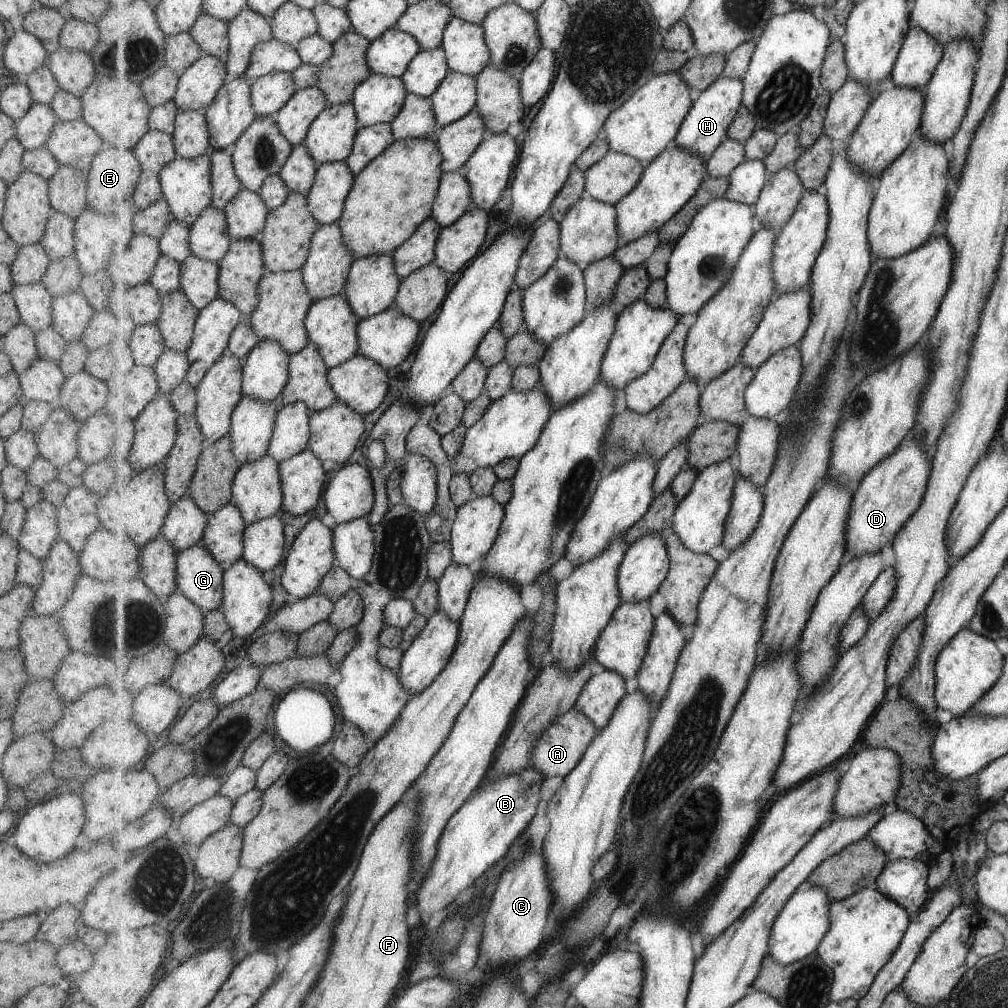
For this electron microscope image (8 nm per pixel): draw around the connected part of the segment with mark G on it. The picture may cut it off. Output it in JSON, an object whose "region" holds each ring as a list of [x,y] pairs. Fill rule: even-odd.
{"region":[[[199,543],[178,554],[178,583],[182,594],[188,596],[204,613],[221,609],[224,606],[224,574],[223,566]]]}

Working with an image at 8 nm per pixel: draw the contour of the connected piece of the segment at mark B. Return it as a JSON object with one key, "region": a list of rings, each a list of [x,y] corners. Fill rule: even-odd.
{"region":[[[529,767],[521,774],[511,775],[500,781],[485,781],[475,795],[461,807],[449,821],[445,832],[441,835],[439,852],[432,864],[431,871],[425,877],[424,883],[416,894],[416,909],[420,914],[422,923],[427,924],[437,912],[447,910],[459,900],[465,891],[477,884],[477,879],[485,876],[485,872],[497,864],[497,860],[503,859],[513,846],[513,842],[521,837],[524,830],[531,824],[531,820],[537,814],[539,802],[541,802],[541,782],[545,779],[544,774]]]}

